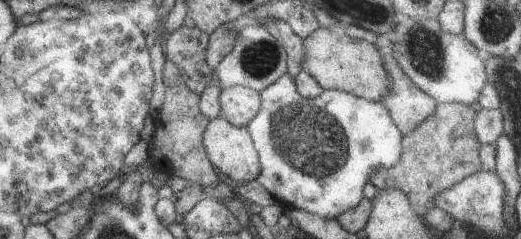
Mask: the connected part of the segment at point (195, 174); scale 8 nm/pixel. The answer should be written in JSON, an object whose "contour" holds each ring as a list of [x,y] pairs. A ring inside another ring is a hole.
{"contour":[[[166,61],[163,77],[166,85],[164,105],[152,117],[156,131],[153,133],[153,138],[149,140],[148,159],[152,166],[166,175],[178,176],[190,184],[201,186],[204,175],[216,177],[216,171],[212,171],[213,165],[203,145],[203,133],[210,119],[202,115],[199,110],[200,95],[186,88],[183,75],[174,62]]]}

